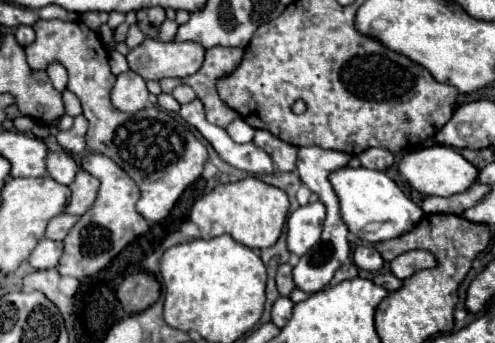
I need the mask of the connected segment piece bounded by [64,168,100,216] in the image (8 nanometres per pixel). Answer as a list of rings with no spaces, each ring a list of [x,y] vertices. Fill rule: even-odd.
[[[82,168],[76,172],[76,178],[74,182],[68,186],[70,188],[70,200],[64,208],[66,214],[76,214],[76,216],[82,216],[96,200],[96,194],[98,194],[98,180],[94,176],[90,176],[88,172],[84,172]]]

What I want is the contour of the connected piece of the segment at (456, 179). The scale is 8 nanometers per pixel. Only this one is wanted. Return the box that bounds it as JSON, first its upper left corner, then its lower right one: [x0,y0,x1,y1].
[396,144,478,196]

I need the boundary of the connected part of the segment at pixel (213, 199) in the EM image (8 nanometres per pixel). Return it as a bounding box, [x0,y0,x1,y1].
[190,176,288,250]

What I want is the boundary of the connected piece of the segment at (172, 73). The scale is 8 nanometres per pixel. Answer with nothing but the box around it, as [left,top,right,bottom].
[126,38,204,80]

